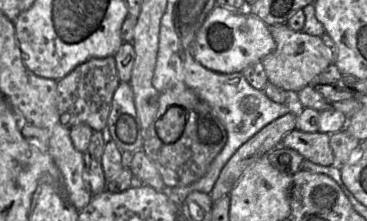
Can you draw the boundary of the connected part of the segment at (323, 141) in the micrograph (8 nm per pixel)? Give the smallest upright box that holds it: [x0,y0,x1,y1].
[280,129,335,166]

